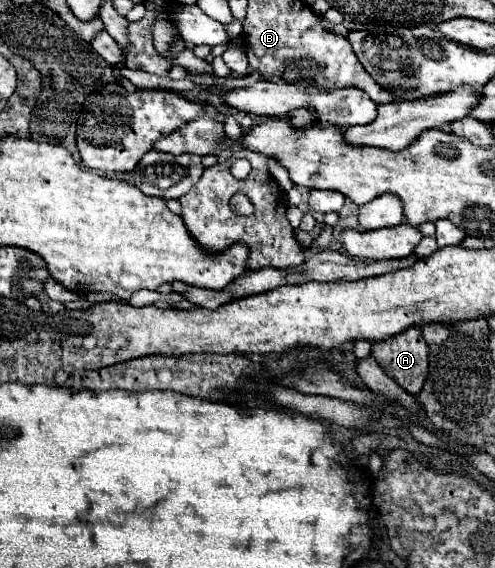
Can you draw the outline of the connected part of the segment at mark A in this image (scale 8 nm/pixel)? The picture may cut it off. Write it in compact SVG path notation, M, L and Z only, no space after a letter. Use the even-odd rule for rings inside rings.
M409 327L399 335L371 343L371 355L385 373L407 393L417 395L427 379L429 347L423 341L421 327Z

